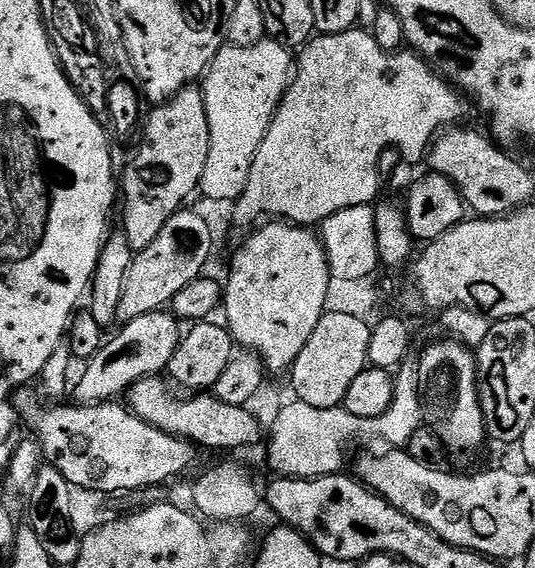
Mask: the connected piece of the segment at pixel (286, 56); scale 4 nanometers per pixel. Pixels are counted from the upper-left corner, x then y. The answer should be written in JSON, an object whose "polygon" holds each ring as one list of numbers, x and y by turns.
{"polygon":[[265,40,253,46,225,44,216,51,214,60,208,65,202,78,206,120,210,124,210,156,206,156,206,168,200,177,199,193,212,202,235,203,246,188,250,176,250,164,270,128,276,109,288,90,288,83,294,73,294,54,283,42]]}

